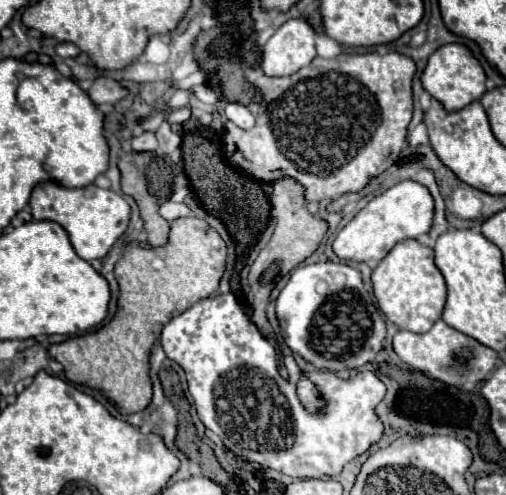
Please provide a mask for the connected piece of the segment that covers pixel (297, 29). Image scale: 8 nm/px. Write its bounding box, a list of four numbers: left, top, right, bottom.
[261,17,317,77]

